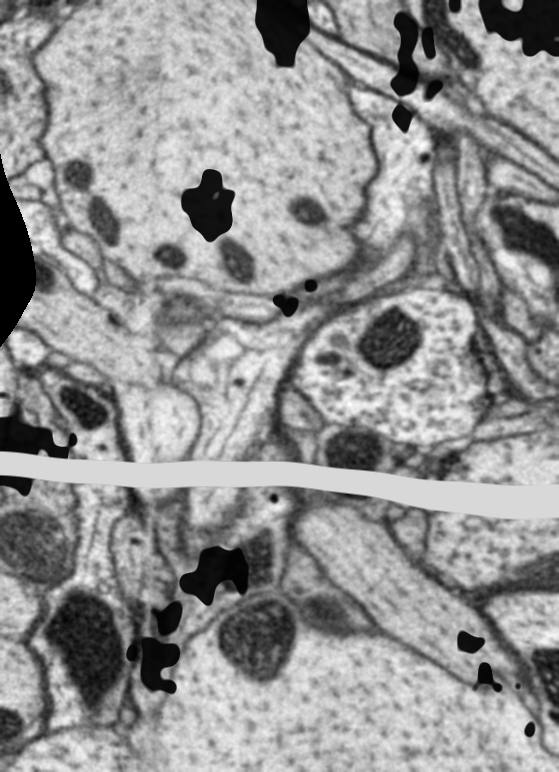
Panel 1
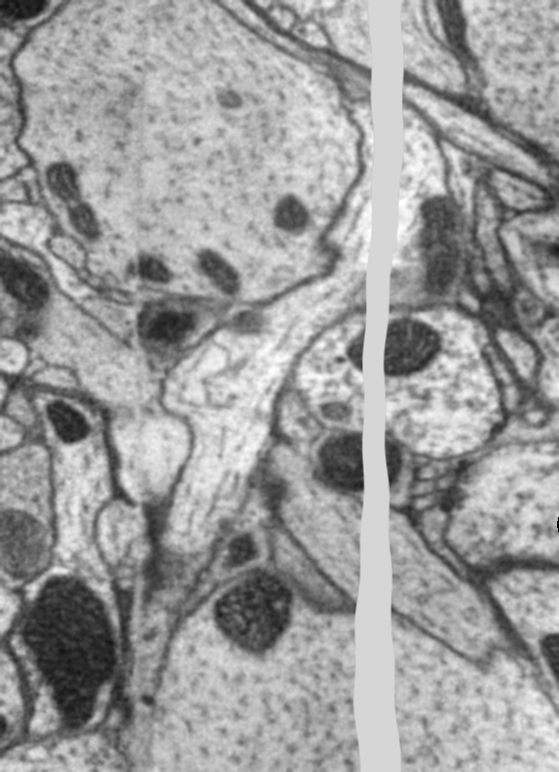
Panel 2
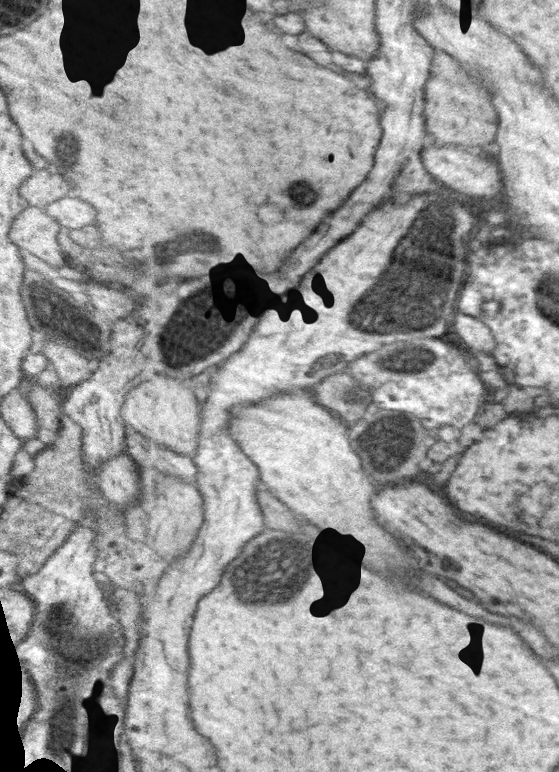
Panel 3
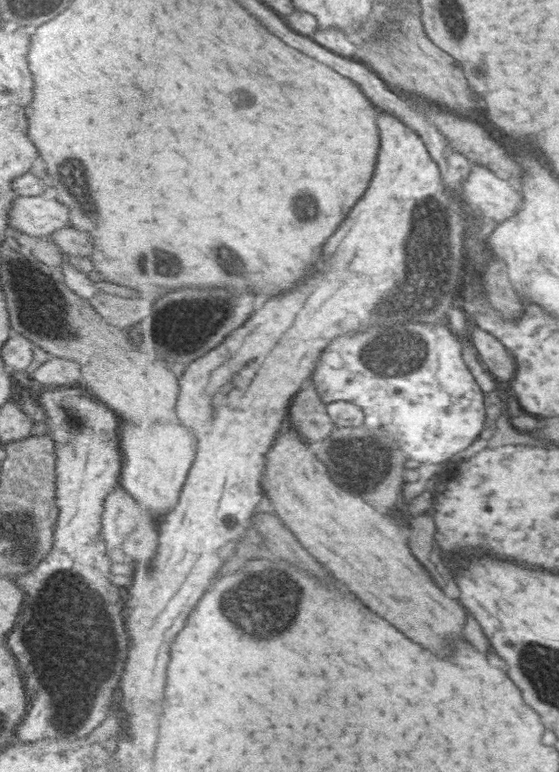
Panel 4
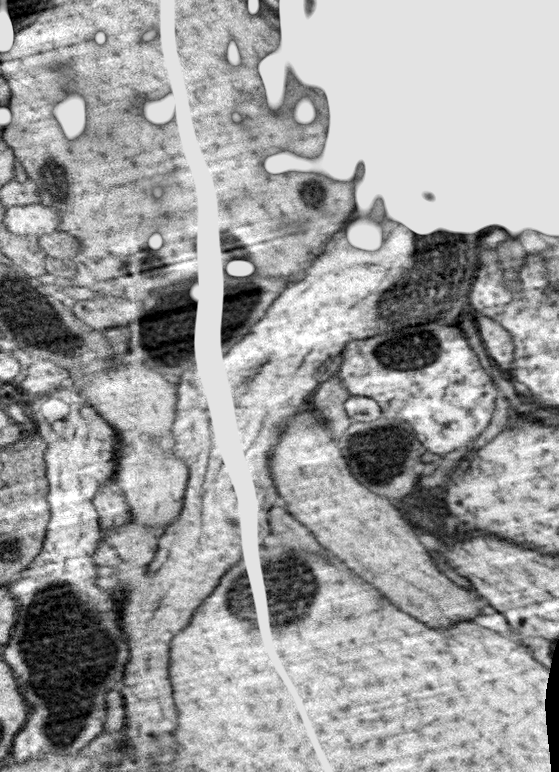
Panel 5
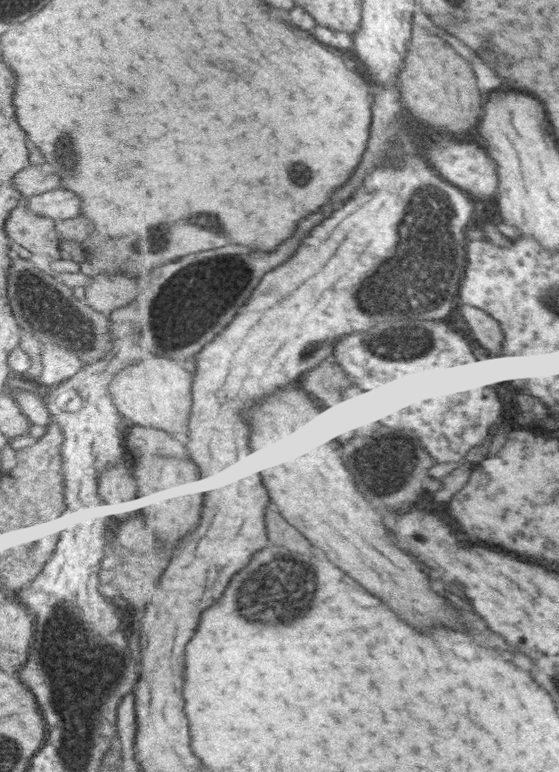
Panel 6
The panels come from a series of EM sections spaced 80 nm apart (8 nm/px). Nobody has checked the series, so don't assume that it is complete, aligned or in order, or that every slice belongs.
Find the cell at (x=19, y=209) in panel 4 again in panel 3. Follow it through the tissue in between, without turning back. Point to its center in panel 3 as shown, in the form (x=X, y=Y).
(x=69, y=212)

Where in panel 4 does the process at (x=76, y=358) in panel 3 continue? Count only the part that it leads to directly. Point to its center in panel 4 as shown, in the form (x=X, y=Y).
(x=54, y=372)

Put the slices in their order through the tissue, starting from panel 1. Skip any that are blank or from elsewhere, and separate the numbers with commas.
1, 2, 4, 5, 6, 3

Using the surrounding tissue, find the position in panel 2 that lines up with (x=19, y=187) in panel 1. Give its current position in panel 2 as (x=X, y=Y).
(x=2, y=189)

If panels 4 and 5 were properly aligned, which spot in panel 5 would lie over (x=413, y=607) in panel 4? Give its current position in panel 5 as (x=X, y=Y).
(x=430, y=600)

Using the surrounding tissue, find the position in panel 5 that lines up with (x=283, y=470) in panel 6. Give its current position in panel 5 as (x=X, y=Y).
(x=289, y=459)

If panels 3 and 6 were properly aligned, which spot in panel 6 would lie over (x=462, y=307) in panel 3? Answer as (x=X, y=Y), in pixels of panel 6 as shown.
(x=465, y=296)

